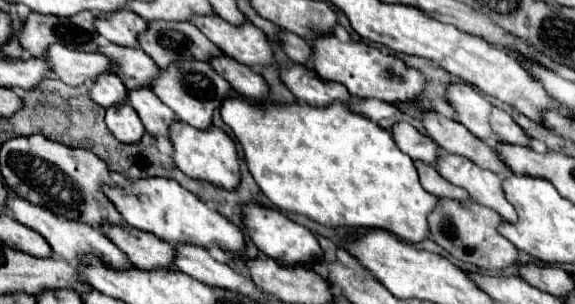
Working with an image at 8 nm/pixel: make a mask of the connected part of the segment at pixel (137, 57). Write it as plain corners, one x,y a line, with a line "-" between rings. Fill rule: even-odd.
108,44
98,48
98,52
110,58
110,72
114,72
128,90
150,86
150,82
158,76
158,68
154,66
152,58
142,54
138,48

